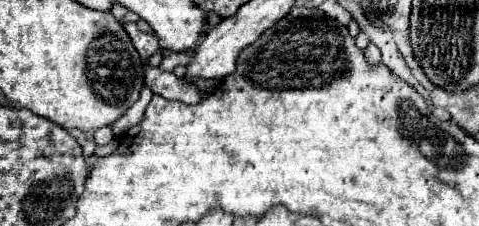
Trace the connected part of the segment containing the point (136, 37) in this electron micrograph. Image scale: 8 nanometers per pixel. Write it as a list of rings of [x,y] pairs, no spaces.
[[[123,23],[123,27],[143,59],[149,59],[159,51],[159,39],[155,37],[155,33],[143,33],[137,29],[135,23]]]

